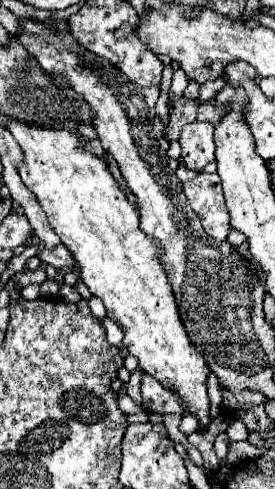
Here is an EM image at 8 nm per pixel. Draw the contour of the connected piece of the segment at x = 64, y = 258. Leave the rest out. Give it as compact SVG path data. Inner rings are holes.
M57 245L55 249L47 249L47 255L41 253L39 255L43 261L47 261L47 265L53 265L55 269L61 269L63 265L71 265L73 257L69 253L69 249L65 245Z

